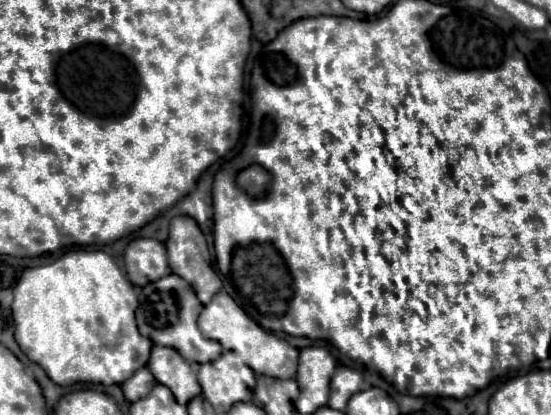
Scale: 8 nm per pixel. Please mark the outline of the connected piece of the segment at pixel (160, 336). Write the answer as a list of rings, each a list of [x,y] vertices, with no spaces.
[[[170,273],[168,277],[162,277],[160,281],[156,283],[150,283],[156,291],[170,291],[174,293],[176,301],[178,301],[178,307],[180,307],[180,317],[178,317],[178,323],[176,325],[168,325],[168,327],[162,327],[162,329],[152,329],[150,325],[146,325],[146,321],[142,321],[142,335],[148,335],[154,345],[166,345],[166,347],[176,347],[176,351],[180,351],[180,355],[184,355],[184,359],[188,363],[208,363],[212,359],[216,359],[220,353],[222,353],[222,345],[212,341],[212,339],[206,339],[200,329],[198,329],[198,315],[202,311],[202,303],[198,301],[196,293],[192,291],[192,287],[178,275]]]

